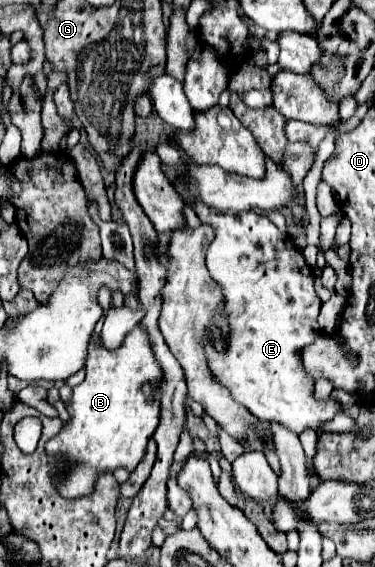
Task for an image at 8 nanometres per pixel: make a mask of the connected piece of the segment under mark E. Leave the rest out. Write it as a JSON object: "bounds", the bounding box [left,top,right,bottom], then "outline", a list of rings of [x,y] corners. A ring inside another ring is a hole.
{"bounds":[186,198,340,434],"outline":[[[190,198],[186,200],[186,204],[196,212],[200,222],[214,226],[216,236],[208,246],[206,264],[210,276],[222,286],[226,298],[226,316],[232,326],[230,344],[226,346],[224,352],[216,352],[212,346],[206,348],[210,370],[230,390],[232,398],[244,404],[258,420],[276,422],[294,434],[300,434],[308,428],[314,430],[316,434],[322,434],[322,426],[328,424],[340,412],[340,404],[332,396],[326,400],[318,400],[314,396],[314,378],[308,376],[300,358],[302,350],[314,344],[316,338],[322,334],[316,322],[322,302],[316,296],[312,268],[304,262],[302,252],[292,244],[292,238],[288,240],[288,236],[282,234],[264,214],[258,212],[222,214],[220,210],[206,206],[198,198]]]}

